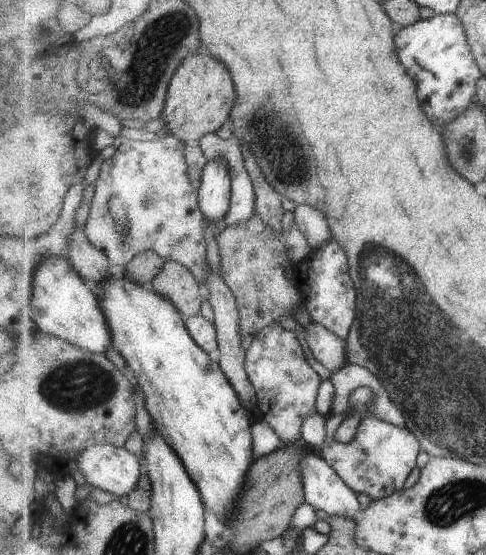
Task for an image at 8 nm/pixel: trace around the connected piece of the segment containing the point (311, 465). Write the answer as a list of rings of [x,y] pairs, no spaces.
[[[308,454],[300,464],[300,470],[304,477],[306,500],[317,508],[323,517],[356,516],[360,508],[357,492],[340,478],[324,457]]]

